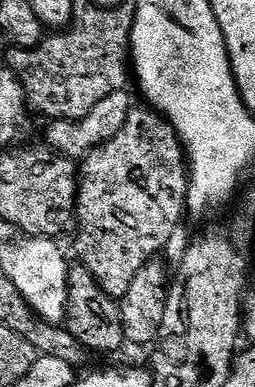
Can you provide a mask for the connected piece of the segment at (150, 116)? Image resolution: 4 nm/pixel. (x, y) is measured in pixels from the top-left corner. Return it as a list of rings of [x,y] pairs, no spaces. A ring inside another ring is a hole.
[[[135,105],[130,109],[124,128],[120,128],[120,132],[116,132],[116,136],[112,136],[112,140],[100,144],[91,154],[87,154],[85,158],[81,159],[78,171],[78,204],[76,207],[77,261],[81,265],[86,266],[88,272],[92,272],[92,276],[98,281],[100,288],[104,288],[104,292],[108,292],[108,296],[112,296],[116,300],[122,299],[124,292],[128,292],[128,287],[132,285],[136,272],[140,272],[140,268],[144,268],[144,264],[155,261],[163,253],[165,245],[171,239],[172,232],[183,221],[182,214],[185,215],[187,213],[186,193],[190,191],[190,175],[188,173],[186,151],[182,149],[182,142],[178,139],[178,133],[172,129],[170,123],[158,111],[151,110],[149,105],[141,105]]]

